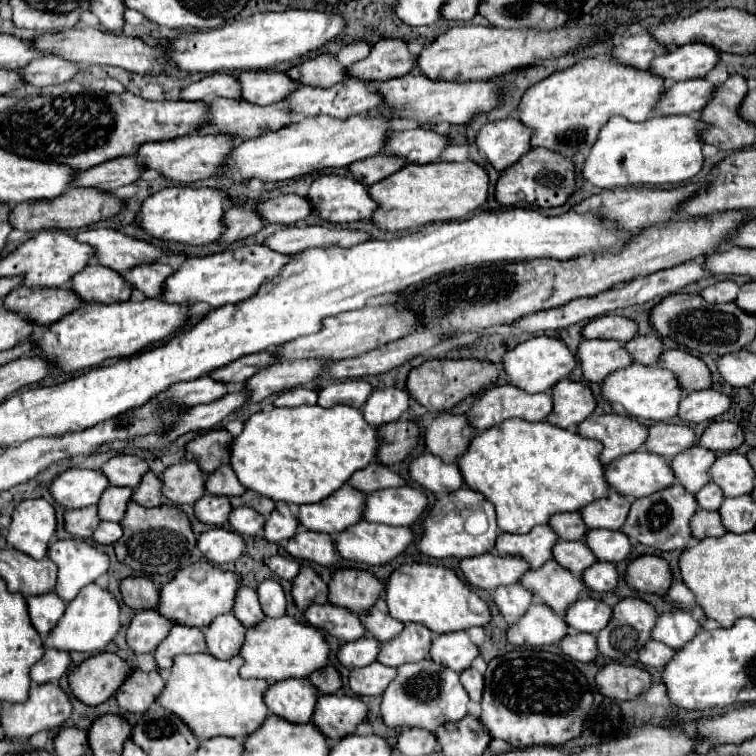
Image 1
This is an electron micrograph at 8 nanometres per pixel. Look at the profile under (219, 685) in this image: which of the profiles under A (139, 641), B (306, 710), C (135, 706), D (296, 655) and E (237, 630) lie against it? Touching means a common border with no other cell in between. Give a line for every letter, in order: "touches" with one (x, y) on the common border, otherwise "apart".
A: apart
B: touches (265, 700)
C: touches (161, 692)
D: touches (249, 678)
E: touches (221, 658)

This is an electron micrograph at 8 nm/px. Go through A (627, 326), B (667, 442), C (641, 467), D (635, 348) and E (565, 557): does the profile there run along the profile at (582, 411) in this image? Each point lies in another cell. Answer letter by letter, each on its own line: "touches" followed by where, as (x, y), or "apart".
A: apart
B: apart
C: apart
D: apart
E: apart

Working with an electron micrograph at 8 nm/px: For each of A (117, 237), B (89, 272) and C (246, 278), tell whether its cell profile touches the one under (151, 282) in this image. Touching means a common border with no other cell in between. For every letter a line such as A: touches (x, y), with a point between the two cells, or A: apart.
A: touches (141, 264)
B: touches (127, 282)
C: touches (164, 281)

